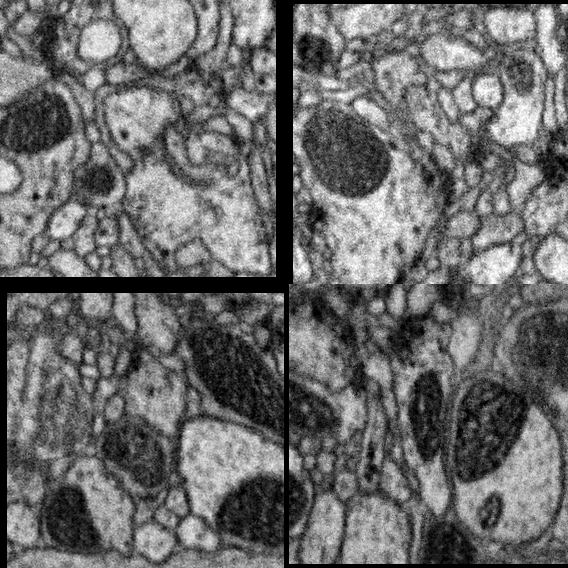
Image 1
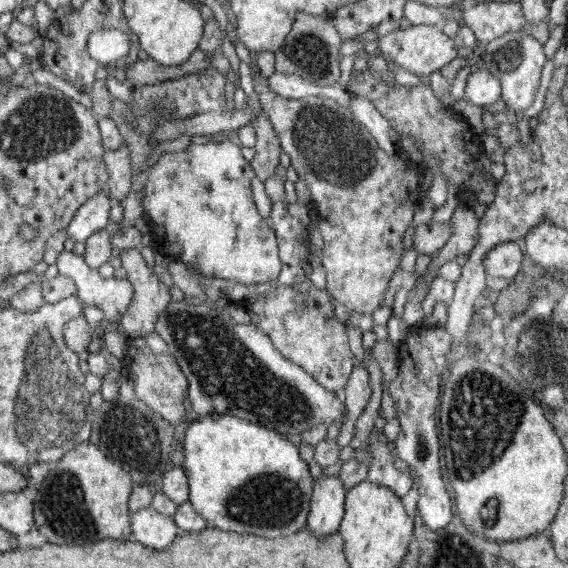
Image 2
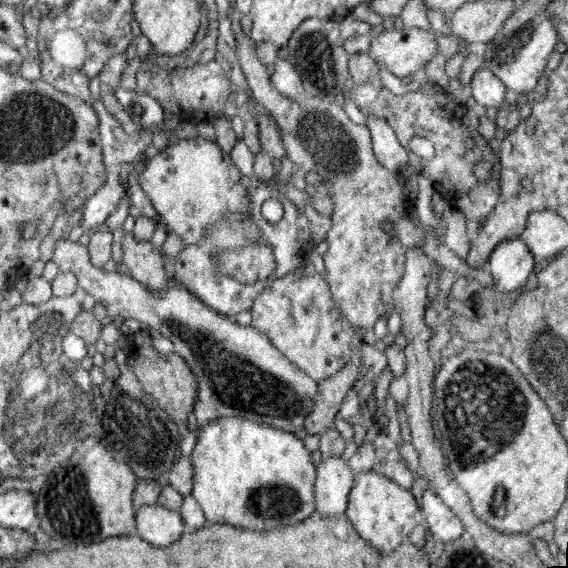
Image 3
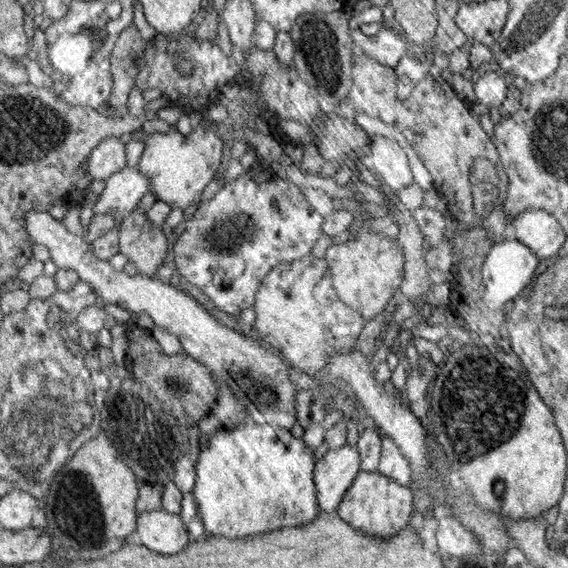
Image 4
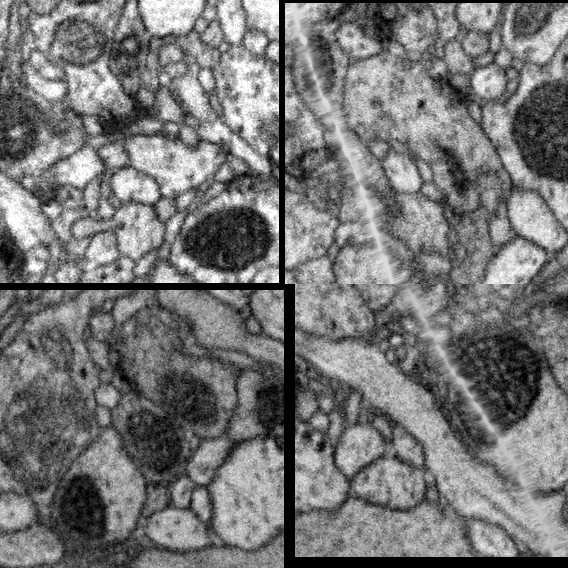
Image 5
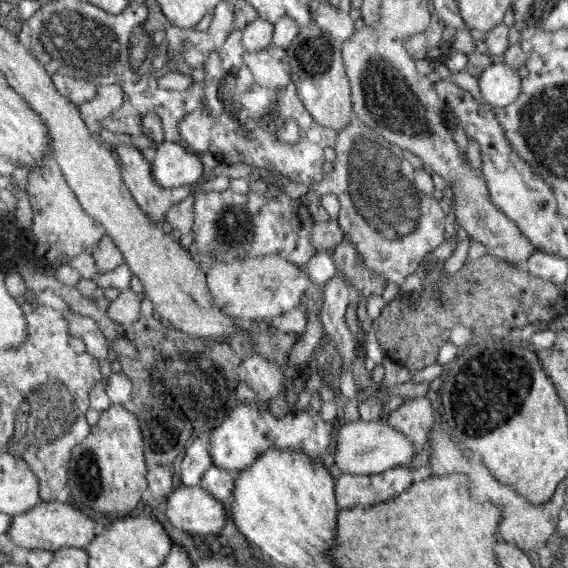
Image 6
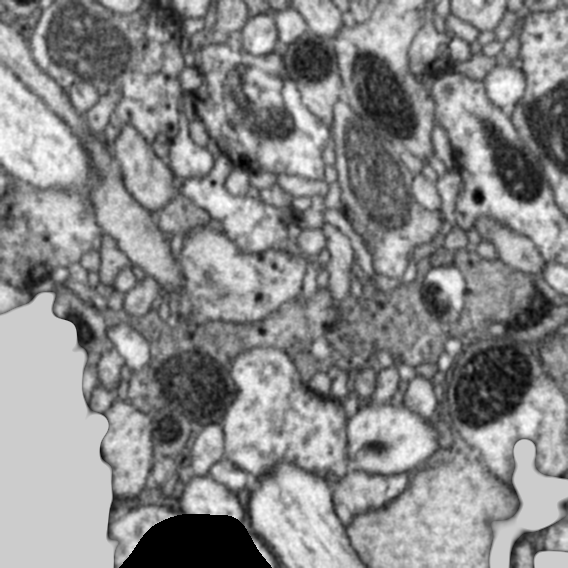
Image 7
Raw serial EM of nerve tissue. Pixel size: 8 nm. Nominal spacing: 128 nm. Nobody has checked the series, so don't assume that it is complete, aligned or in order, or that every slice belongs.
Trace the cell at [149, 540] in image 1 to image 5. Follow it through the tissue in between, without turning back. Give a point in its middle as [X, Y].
[179, 529]

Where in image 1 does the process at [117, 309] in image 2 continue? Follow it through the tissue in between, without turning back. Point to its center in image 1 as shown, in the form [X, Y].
[96, 300]

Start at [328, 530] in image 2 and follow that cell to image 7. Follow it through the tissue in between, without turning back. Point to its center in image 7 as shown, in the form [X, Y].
[386, 438]

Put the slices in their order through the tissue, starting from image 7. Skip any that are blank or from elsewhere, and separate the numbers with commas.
7, 6, 5, 4, 3, 2, 1

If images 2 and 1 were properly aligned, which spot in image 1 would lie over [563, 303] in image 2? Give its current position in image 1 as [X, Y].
[567, 298]

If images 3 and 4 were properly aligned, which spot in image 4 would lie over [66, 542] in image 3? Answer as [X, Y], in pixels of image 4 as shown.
[68, 547]

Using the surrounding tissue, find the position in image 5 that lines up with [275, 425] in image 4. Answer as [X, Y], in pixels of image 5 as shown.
[277, 430]

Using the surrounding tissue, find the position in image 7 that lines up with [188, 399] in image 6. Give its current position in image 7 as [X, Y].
[190, 398]

